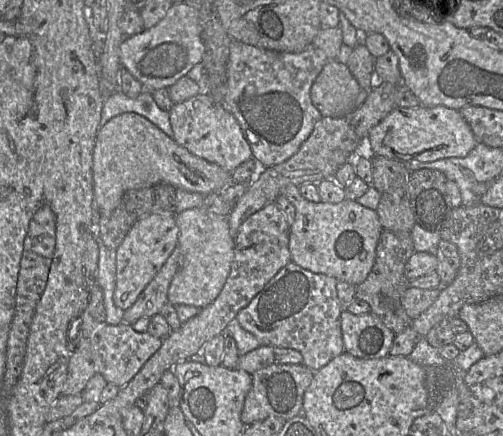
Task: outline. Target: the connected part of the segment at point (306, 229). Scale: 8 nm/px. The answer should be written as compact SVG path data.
M285 186L280 195L295 207L295 219L289 227L291 262L314 274L323 274L354 286L362 283L370 273L376 246L382 233L376 210L360 205L356 200L339 203L314 203L302 197L298 186Z

